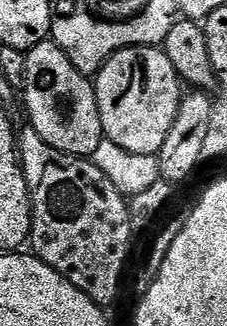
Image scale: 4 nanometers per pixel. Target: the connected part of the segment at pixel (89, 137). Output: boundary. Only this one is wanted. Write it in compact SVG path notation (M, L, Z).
M50 38L30 48L26 53L25 59L27 59L27 73L23 76L21 96L23 92L23 100L27 103L27 116L31 119L28 120L30 128L46 144L53 146L53 150L61 150L70 156L94 157L97 146L105 139L103 127L101 126L101 118L99 117L97 98L95 97L94 83L76 70L73 62L69 62L67 55Z

